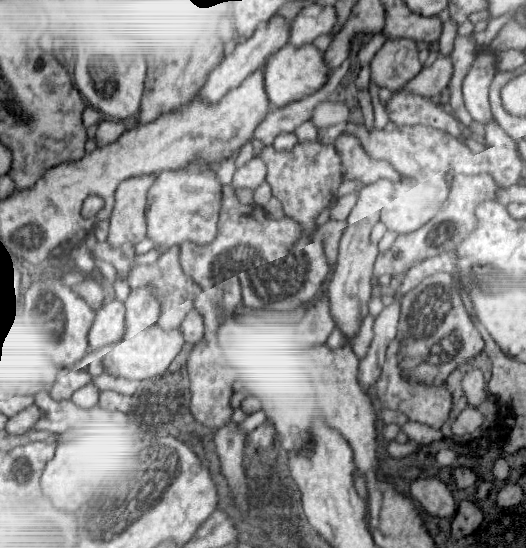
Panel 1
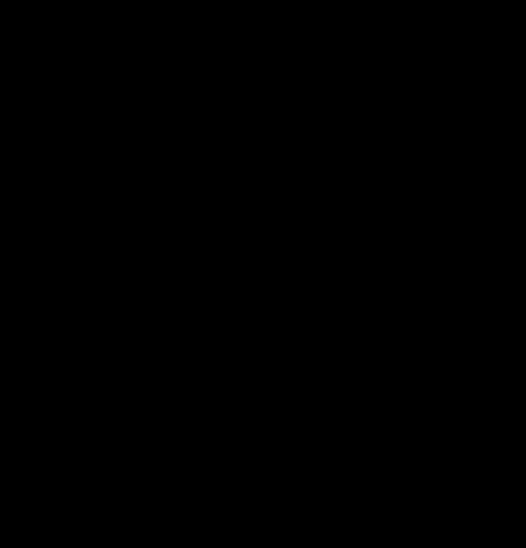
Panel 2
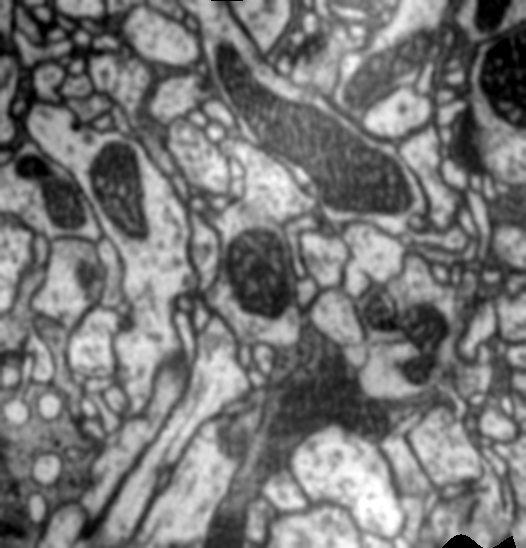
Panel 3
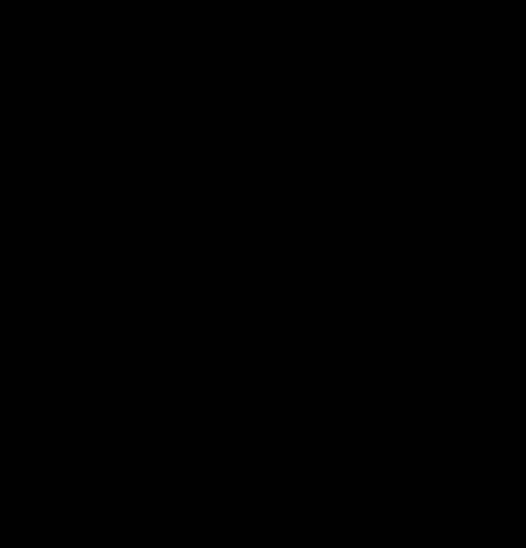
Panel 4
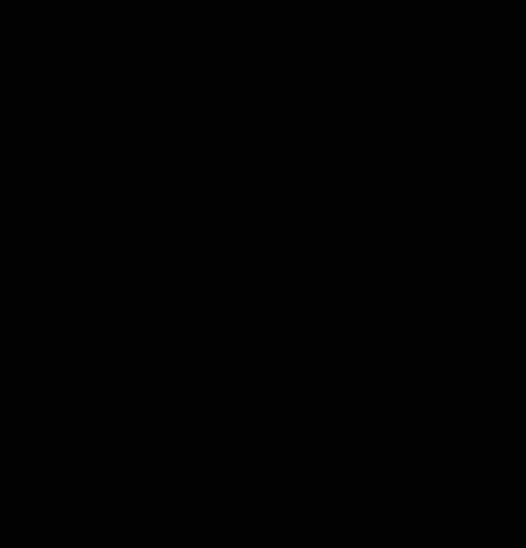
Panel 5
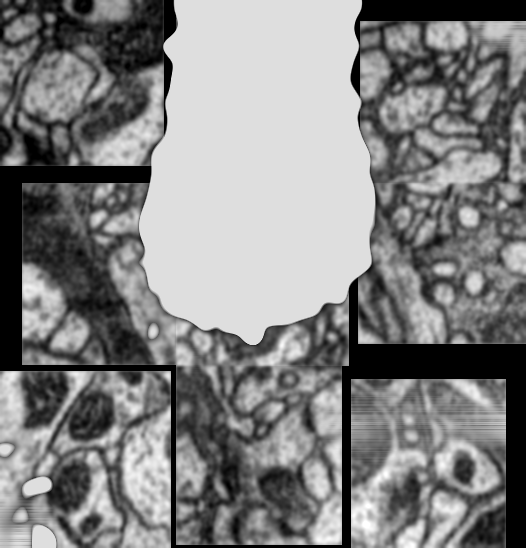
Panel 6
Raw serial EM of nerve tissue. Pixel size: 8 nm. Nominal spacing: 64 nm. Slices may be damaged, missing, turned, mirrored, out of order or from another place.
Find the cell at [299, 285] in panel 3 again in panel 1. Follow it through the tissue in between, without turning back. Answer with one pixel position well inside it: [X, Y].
[193, 327]

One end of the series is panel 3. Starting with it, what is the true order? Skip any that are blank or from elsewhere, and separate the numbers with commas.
3, 6, 1

